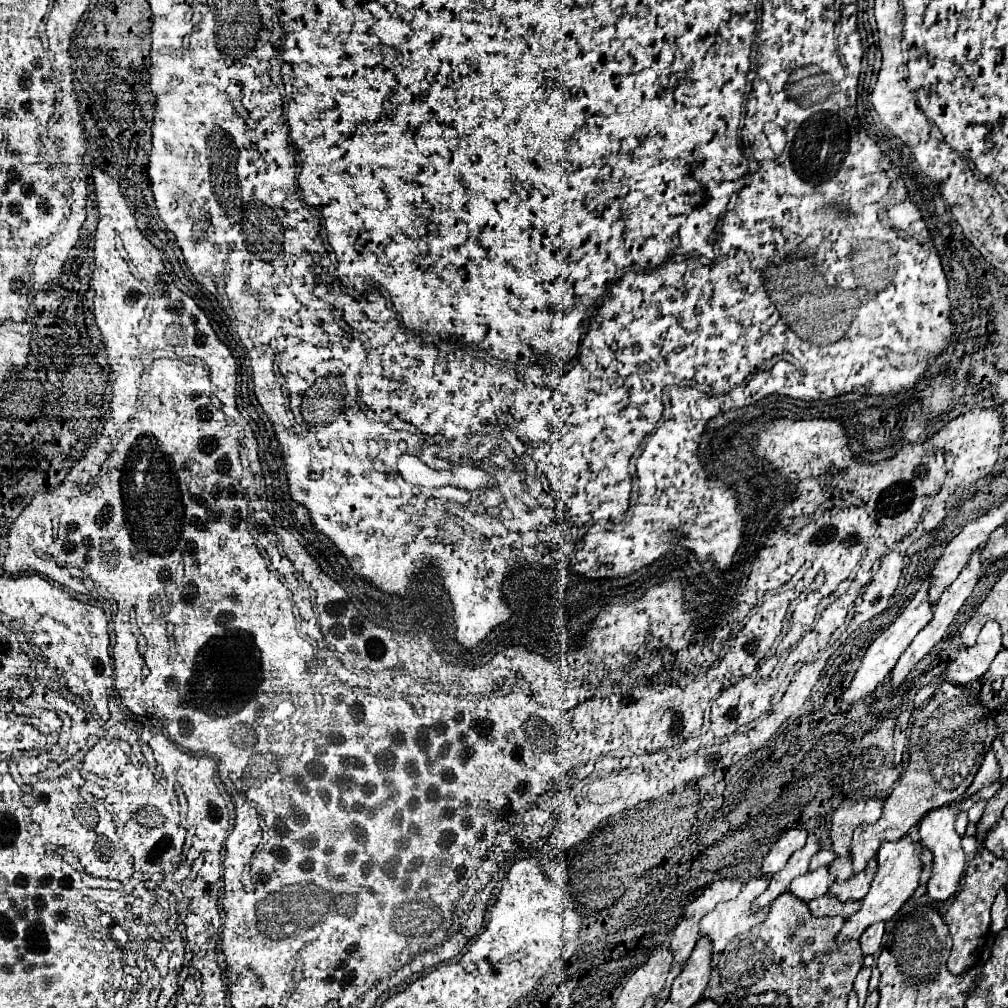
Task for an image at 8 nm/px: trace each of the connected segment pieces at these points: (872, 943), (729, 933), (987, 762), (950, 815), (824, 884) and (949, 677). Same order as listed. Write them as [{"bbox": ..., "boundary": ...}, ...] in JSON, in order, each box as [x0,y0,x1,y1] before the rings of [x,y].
[{"bbox":[859,922,885,956],"boundary":[[[875,922],[863,932],[863,936],[859,938],[863,954],[871,954],[871,956],[877,954],[879,946],[881,946],[881,940],[883,940],[883,928],[885,928],[883,922]]]},{"bbox":[699,878,769,952],"boundary":[[[755,878],[749,880],[739,896],[731,902],[717,904],[699,924],[699,936],[711,938],[713,952],[725,950],[725,946],[739,936],[745,936],[753,926],[765,920],[769,908],[757,908],[751,910],[751,902],[765,892],[769,884],[769,878]]]},{"bbox":[967,750,999,794],"boundary":[[[989,750],[989,752],[985,754],[983,764],[979,766],[979,772],[977,772],[973,784],[969,786],[967,794],[973,794],[973,792],[977,792],[979,788],[983,788],[983,786],[987,786],[987,784],[991,784],[991,782],[997,782],[997,780],[999,780],[999,766],[997,766],[995,754]]]},{"bbox":[919,808,965,902],"boundary":[[[935,808],[931,812],[927,812],[927,816],[923,816],[923,820],[919,822],[919,840],[925,848],[929,848],[933,852],[933,864],[931,864],[931,878],[927,882],[927,896],[933,902],[943,902],[947,900],[951,894],[955,894],[957,884],[965,872],[965,852],[961,850],[961,836],[955,832],[955,814],[959,810],[957,808]]]},{"bbox":[789,868,833,900],"boundary":[[[819,868],[815,872],[807,872],[803,876],[797,876],[791,884],[789,884],[789,892],[795,894],[795,898],[799,900],[813,900],[813,898],[819,898],[823,896],[829,886],[833,884],[833,876],[829,874],[827,868]]]},{"bbox":[943,622,1001,684],"boundary":[[[987,622],[979,632],[977,644],[963,648],[955,660],[951,660],[943,672],[945,680],[951,684],[969,684],[979,680],[997,652],[1001,650],[1001,628],[997,622]]]}]

